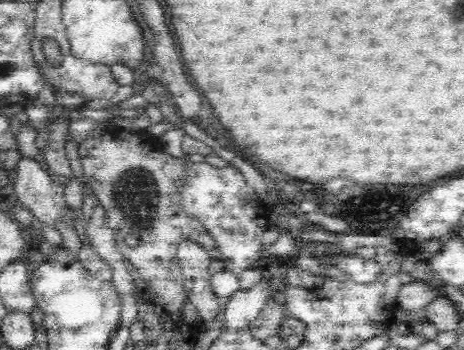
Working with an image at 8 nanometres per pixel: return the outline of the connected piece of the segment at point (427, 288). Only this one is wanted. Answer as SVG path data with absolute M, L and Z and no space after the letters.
M414 278L412 282L403 285L398 291L397 307L409 311L424 309L441 295L437 286Z

